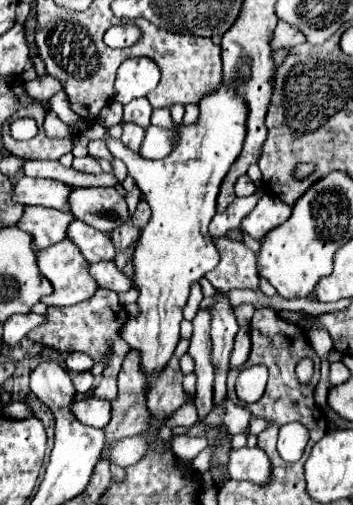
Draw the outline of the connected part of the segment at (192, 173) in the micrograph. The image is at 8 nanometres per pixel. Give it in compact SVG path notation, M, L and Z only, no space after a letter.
M222 81L216 91L210 91L200 99L198 121L192 125L180 123L180 139L176 139L176 147L170 155L164 159L140 159L138 153L128 151L128 147L120 139L114 139L100 123L80 123L78 115L68 107L64 91L52 95L50 101L52 111L56 111L66 125L76 127L88 139L104 139L110 153L128 167L128 173L136 179L152 209L152 217L142 229L134 253L134 283L140 293L136 301L138 315L130 317L120 331L131 349L140 351L142 373L146 375L146 381L152 383L164 371L180 341L182 309L190 295L190 285L220 263L220 251L216 251L208 233L208 223L216 215L220 183L242 151L248 107L244 99L236 95L236 83L226 85Z

